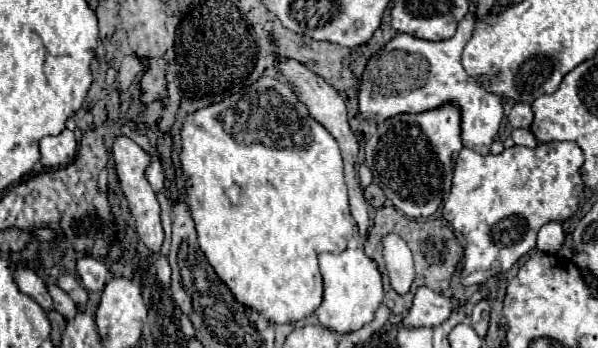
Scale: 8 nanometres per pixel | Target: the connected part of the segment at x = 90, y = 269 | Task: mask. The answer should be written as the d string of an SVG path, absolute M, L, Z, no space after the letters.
M81 257L77 261L77 273L81 277L81 283L87 287L87 291L101 291L107 283L107 267L101 261L95 261L91 257Z

